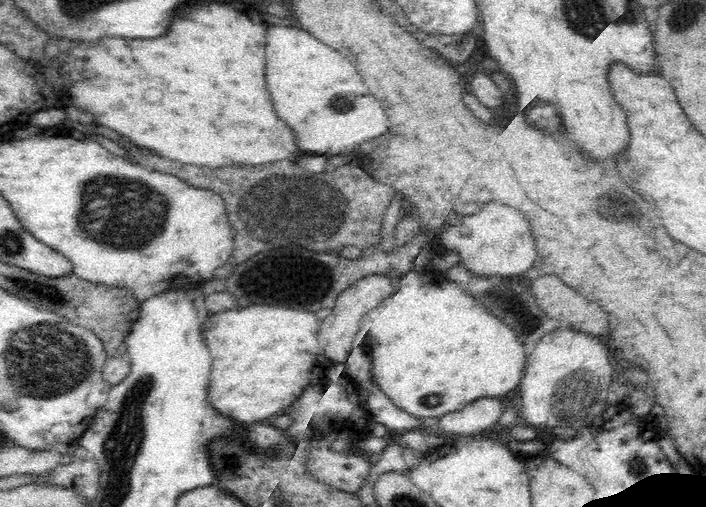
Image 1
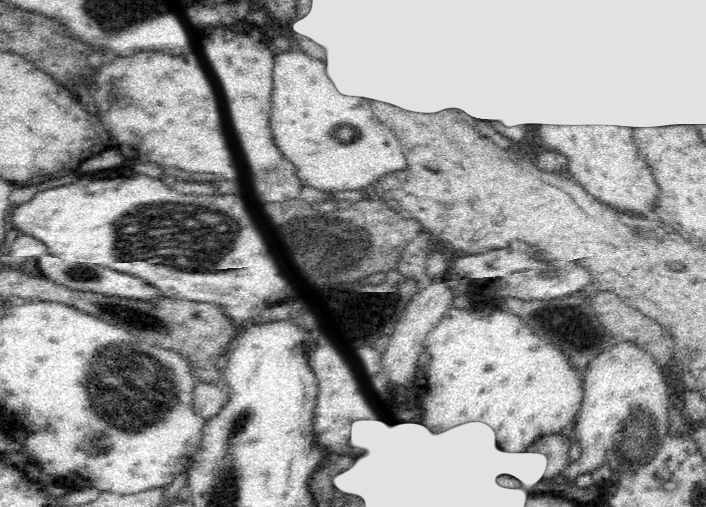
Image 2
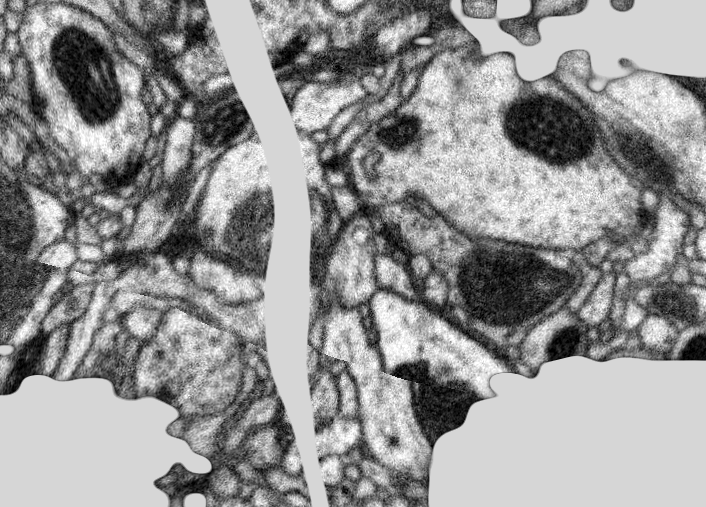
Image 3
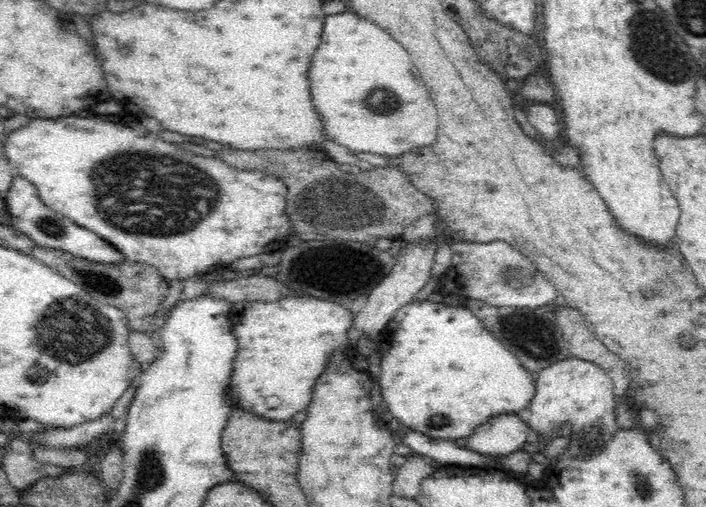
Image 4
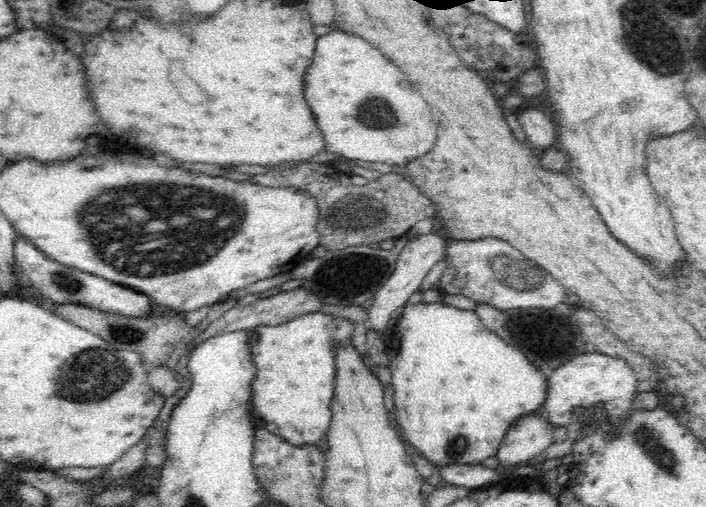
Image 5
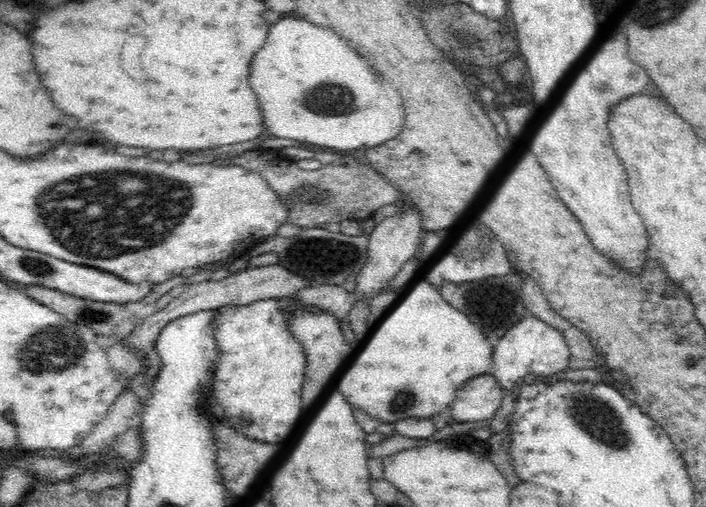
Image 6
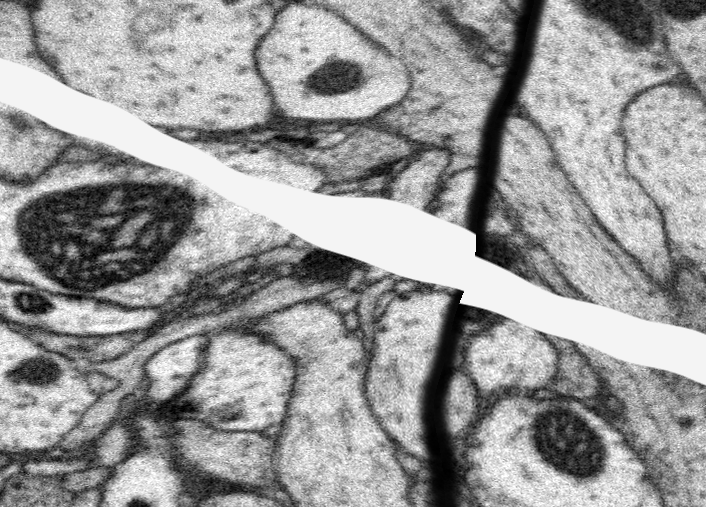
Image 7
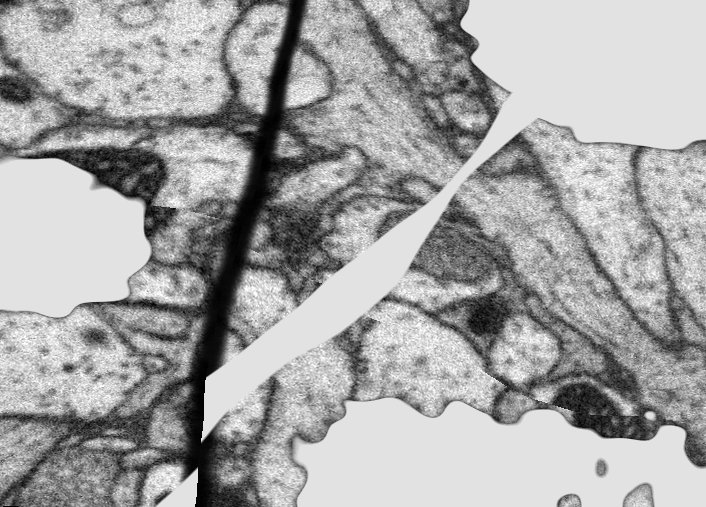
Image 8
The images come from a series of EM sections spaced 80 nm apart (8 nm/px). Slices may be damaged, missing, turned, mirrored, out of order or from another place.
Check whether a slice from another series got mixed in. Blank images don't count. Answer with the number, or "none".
3

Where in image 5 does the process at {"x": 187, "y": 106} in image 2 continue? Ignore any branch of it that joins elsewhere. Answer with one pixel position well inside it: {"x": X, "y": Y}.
{"x": 248, "y": 67}

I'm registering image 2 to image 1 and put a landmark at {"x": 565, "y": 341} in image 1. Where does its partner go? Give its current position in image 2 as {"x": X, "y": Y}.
{"x": 625, "y": 363}

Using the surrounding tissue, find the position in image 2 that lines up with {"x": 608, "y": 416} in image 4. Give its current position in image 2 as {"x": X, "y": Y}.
{"x": 653, "y": 407}

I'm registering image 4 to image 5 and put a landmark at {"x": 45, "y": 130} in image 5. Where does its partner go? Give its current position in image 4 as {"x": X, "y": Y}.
{"x": 51, "y": 92}

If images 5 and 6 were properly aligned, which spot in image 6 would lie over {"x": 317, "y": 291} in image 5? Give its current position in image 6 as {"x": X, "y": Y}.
{"x": 285, "y": 273}

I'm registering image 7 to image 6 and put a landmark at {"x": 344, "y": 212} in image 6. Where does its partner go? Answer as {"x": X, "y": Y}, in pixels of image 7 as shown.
{"x": 369, "y": 171}

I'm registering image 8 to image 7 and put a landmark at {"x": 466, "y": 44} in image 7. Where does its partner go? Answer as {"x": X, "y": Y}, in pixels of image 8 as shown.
{"x": 390, "y": 53}

